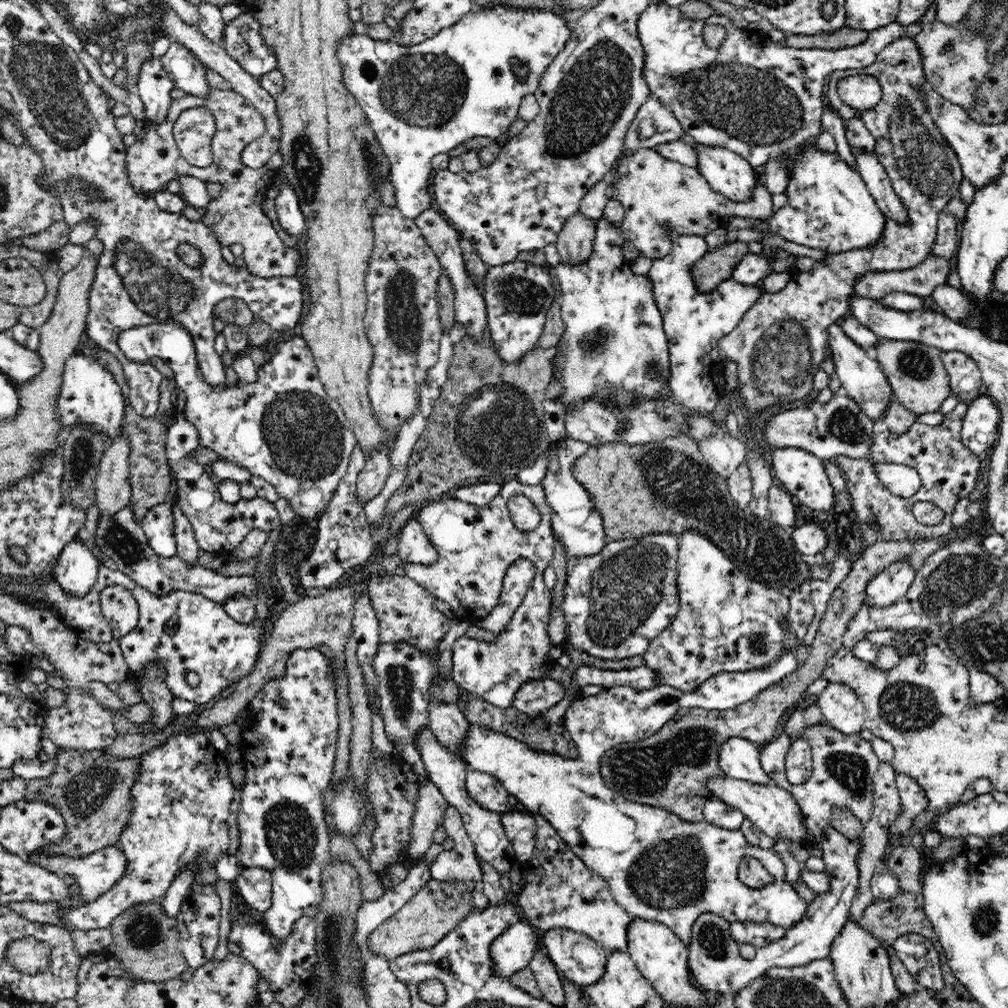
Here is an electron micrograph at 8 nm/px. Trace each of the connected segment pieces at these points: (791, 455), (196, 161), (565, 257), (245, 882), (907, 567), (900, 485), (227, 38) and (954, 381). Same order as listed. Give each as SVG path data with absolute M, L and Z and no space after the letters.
M778 448L772 450L772 468L774 475L781 486L792 496L814 510L830 510L834 506L835 488L827 477L826 465L823 460L798 448Z
M206 107L185 110L172 126L174 143L179 148L182 159L200 168L213 163L214 132L216 121Z
M580 211L564 223L563 230L555 242L562 263L579 265L593 251L596 225L586 219Z
M243 868L232 883L239 900L264 913L271 905L272 881L265 868Z
M908 557L893 561L868 584L863 603L882 605L886 608L906 594L914 584L916 573Z
M880 463L873 469L894 496L907 499L914 496L921 487L918 471L908 465Z
M248 12L225 25L222 45L242 69L253 77L276 69L273 48L265 43L260 34L259 22Z
M942 351L940 356L950 376L952 396L959 395L960 402L970 402L975 395L982 392L983 379L977 363L972 358L960 351Z

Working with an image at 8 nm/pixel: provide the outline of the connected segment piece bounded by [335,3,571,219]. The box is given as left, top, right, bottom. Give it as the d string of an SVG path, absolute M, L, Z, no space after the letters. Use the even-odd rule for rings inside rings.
M495 4L491 7L475 8L468 12L466 16L461 17L456 24L448 28L443 28L440 32L437 32L433 37L421 41L418 44L402 45L395 39L388 41L372 40L370 37L362 36L361 34L352 34L344 37L340 37L335 45L337 62L340 63L342 77L344 77L344 86L352 93L353 98L356 98L360 107L364 110L364 113L368 115L371 120L371 127L374 134L384 151L384 156L388 159L390 166L390 181L393 184L396 204L395 206L400 209L400 212L409 219L416 219L418 215L422 215L424 211L430 207L430 200L432 200L432 194L430 194L430 162L436 154L447 153L464 144L466 140L470 138L476 138L476 136L486 136L491 141L497 143L500 146L504 146L508 142L508 128L510 124L518 118L518 109L521 105L522 98L526 94L535 94L536 89L539 87L539 82L542 74L548 65L554 60L555 56L570 38L570 28L566 24L564 18L561 18L560 14L554 13L551 10L540 8L516 8L515 5ZM510 58L518 58L518 60L528 66L528 76L526 80L518 79L514 75L514 71L510 69Z

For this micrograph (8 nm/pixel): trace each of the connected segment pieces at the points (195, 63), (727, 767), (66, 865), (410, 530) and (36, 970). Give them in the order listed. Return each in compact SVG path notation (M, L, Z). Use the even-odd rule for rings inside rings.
M171 41L166 54L160 59L176 87L184 89L188 95L207 98L211 89L206 80L208 68L200 63L200 59L192 51L185 50L176 41Z
M743 738L728 739L719 752L719 767L725 776L737 780L746 780L753 784L774 785L772 777L764 772L760 762L758 745Z
M117 846L102 848L90 856L82 858L69 858L68 856L47 856L47 854L30 854L25 858L28 863L48 869L51 873L57 874L65 879L75 880L77 888L81 892L83 902L92 902L105 892L111 890L120 879L126 874L128 860L127 854Z
M416 518L408 520L400 529L397 554L405 564L430 565L437 560L437 552Z
M32 936L10 941L6 952L7 960L22 973L36 975L50 970L50 945Z

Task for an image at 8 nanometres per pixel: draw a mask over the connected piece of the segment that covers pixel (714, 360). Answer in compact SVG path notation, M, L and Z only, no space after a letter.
M674 236L671 253L653 261L647 276L654 284L656 307L663 319L668 338L670 378L665 399L650 399L634 403L631 407L608 403L600 405L596 399L581 400L576 407L565 413L567 437L583 441L589 447L610 441L624 441L630 445L646 445L683 435L686 416L706 414L716 408L726 390L721 378L724 360L718 354L719 341L736 329L741 317L762 295L759 285L740 284L739 281L723 280L711 293L696 289L691 268L709 251L704 237Z

